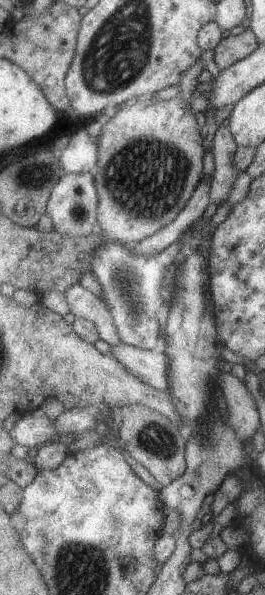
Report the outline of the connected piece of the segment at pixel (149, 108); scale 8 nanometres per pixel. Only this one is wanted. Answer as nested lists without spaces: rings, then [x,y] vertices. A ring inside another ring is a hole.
[[[148,96],[124,104],[102,127],[98,141],[99,163],[94,175],[100,195],[99,233],[127,245],[137,244],[174,223],[199,187],[207,149],[202,126],[189,102],[178,96],[164,101]]]

